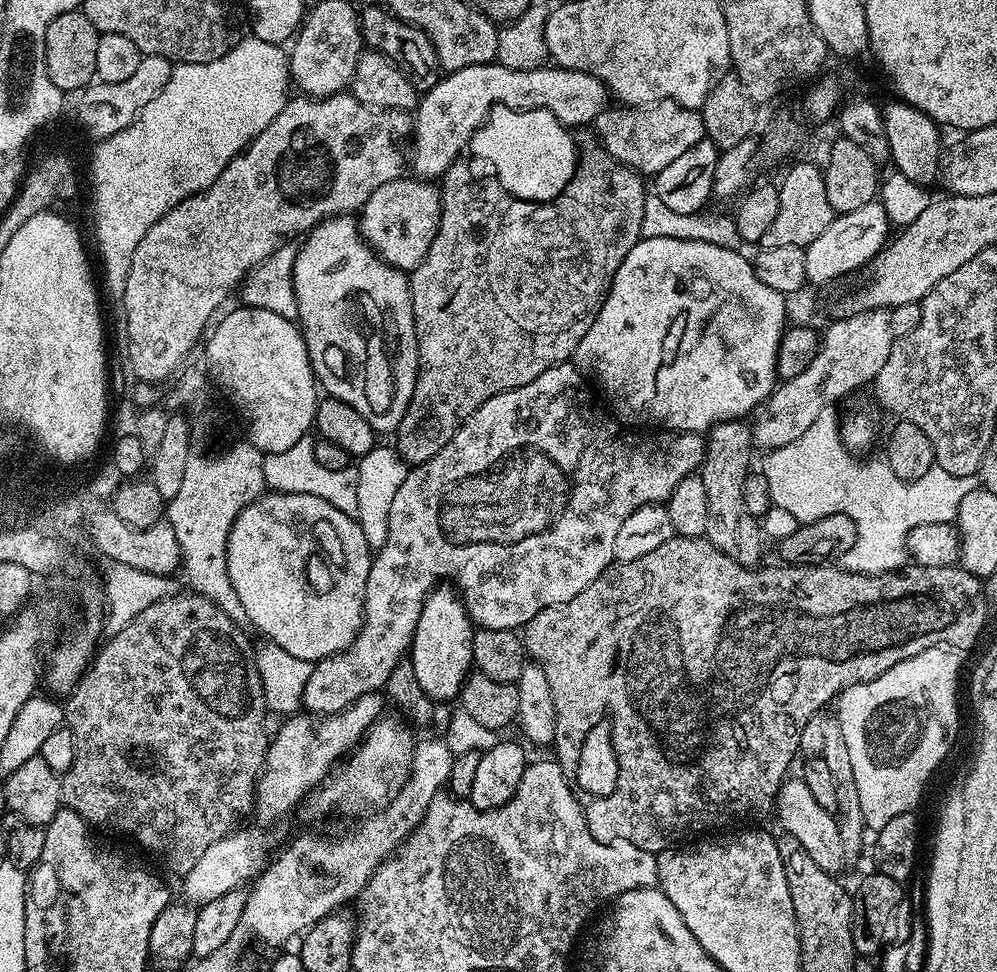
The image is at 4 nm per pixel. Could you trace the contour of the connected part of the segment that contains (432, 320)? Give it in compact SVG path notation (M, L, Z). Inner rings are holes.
M597 146L592 152L584 156L584 164L580 167L580 176L556 204L544 204L544 208L536 208L536 204L524 204L509 211L509 216L503 220L500 217L502 209L502 193L494 188L494 182L490 178L456 178L452 184L452 193L443 197L440 205L440 225L438 234L434 234L434 242L430 242L430 250L422 258L417 268L411 269L410 283L412 285L412 313L416 323L416 349L420 355L420 366L416 369L416 385L414 394L410 398L410 406L406 414L402 414L402 422L394 430L396 442L394 448L401 459L408 466L425 464L460 428L461 423L482 402L494 398L511 388L526 386L526 382L534 382L538 374L550 370L556 364L571 361L576 353L578 342L590 330L594 318L602 310L602 306L608 297L610 286L614 282L614 274L618 266L622 266L622 258L630 254L630 250L642 238L643 230L643 206L646 195L644 188L645 177L634 174L627 164L620 164L604 151L603 147Z

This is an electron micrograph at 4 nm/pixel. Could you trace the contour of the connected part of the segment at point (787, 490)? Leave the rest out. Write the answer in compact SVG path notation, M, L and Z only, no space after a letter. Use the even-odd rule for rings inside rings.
M831 407L822 410L814 423L802 435L790 442L790 446L771 449L762 465L762 471L770 486L770 498L773 505L789 511L800 523L820 520L830 514L846 514L857 527L857 541L853 548L842 557L842 567L845 572L893 572L906 563L906 547L910 530L914 526L926 526L934 522L952 524L958 514L958 506L962 506L962 498L970 494L978 486L976 476L955 476L946 474L946 470L932 467L917 480L900 480L890 470L887 459L868 460L859 464L857 457L845 448L840 438L841 417L834 414Z

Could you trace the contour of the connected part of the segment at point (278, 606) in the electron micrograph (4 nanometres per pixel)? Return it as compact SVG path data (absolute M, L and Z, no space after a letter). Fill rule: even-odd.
M271 490L265 491L263 495L250 502L237 515L225 546L226 570L229 572L229 580L233 584L234 590L237 591L242 607L246 610L255 631L261 632L265 641L282 646L282 650L286 650L286 654L294 654L294 658L302 658L309 662L324 660L336 652L346 650L359 634L360 626L363 623L366 578L370 574L373 555L374 552L369 548L362 532L362 526L359 525L356 516L342 514L342 510L338 510L338 506L330 506L330 502L326 502L314 494L294 494L293 492L273 492Z

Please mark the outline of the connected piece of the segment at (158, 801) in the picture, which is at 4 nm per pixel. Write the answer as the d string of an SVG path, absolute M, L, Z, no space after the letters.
M173 594L154 606L146 606L130 626L111 633L99 645L92 662L85 670L77 686L66 697L64 724L66 732L72 735L72 761L60 776L60 802L63 807L74 810L86 823L100 828L113 828L124 836L133 836L152 856L157 856L176 878L182 878L194 870L198 858L208 847L214 846L223 836L237 827L236 819L253 811L256 783L264 771L264 760L270 741L269 733L264 733L264 687L256 669L253 645L248 645L249 637L241 632L218 606L209 598L187 594Z

